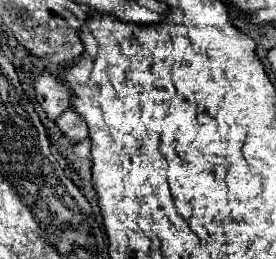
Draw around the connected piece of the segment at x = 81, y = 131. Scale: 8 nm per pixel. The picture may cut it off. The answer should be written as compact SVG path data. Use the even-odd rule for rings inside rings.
M70 108L66 110L66 114L62 114L58 120L56 120L56 126L60 128L60 132L72 142L72 144L80 144L86 136L88 136L88 126L86 122L74 114Z

